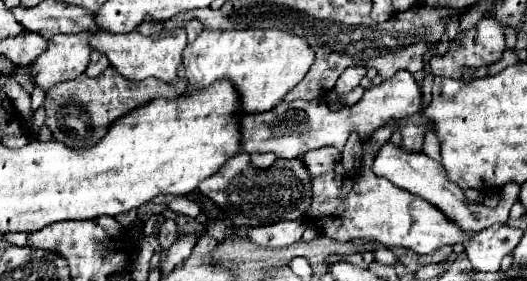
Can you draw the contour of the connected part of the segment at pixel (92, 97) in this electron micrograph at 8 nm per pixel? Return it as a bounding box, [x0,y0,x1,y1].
[46,65,188,149]

